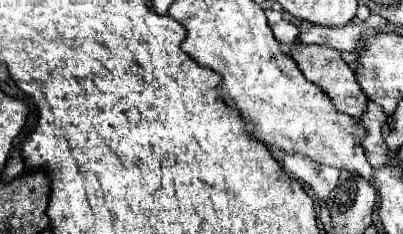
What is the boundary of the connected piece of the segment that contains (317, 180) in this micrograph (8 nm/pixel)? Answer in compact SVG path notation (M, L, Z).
M284 156L284 170L294 178L306 182L310 190L324 202L328 200L328 194L336 188L338 174L340 174L330 166L314 164L304 156Z

